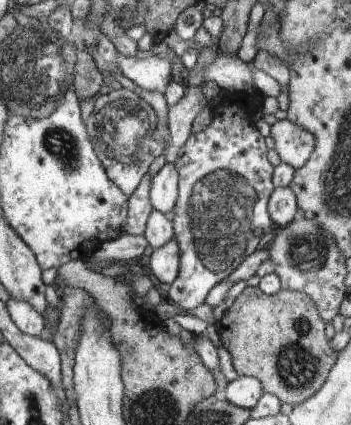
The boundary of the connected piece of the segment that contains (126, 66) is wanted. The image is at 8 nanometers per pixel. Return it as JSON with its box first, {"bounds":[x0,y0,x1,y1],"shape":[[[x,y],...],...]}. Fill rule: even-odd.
{"bounds":[117,48,175,93],"shape":[[[169,48],[169,57],[157,57],[153,54],[151,57],[138,58],[137,56],[125,57],[117,53],[117,65],[121,73],[141,89],[165,93],[167,85],[172,80],[171,59],[175,55],[171,48]]]}

